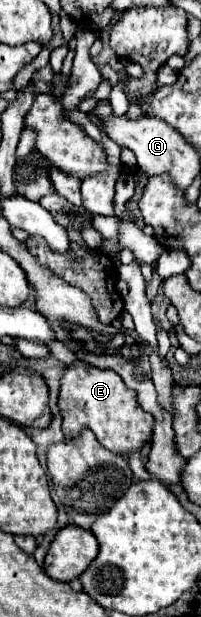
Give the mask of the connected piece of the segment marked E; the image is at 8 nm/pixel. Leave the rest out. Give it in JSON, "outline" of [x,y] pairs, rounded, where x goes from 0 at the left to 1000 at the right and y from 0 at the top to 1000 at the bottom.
{"outline":[[[373,587],[343,593],[303,609],[294,658],[313,671],[313,703],[333,713],[393,710],[403,700],[443,694],[502,723],[572,736],[632,739],[701,729],[761,707],[761,674],[692,658],[682,639],[662,639],[662,632],[602,619],[602,609],[552,600],[502,600],[423,587]]]}

